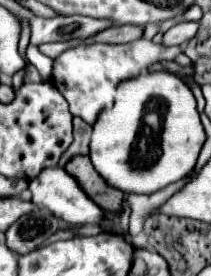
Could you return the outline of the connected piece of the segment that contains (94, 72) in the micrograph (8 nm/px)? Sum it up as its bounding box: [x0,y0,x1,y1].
[52,39,182,125]

